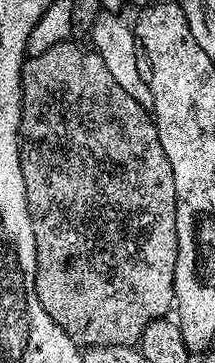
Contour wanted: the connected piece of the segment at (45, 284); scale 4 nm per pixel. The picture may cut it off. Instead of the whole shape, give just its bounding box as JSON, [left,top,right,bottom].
[20,39,178,347]

